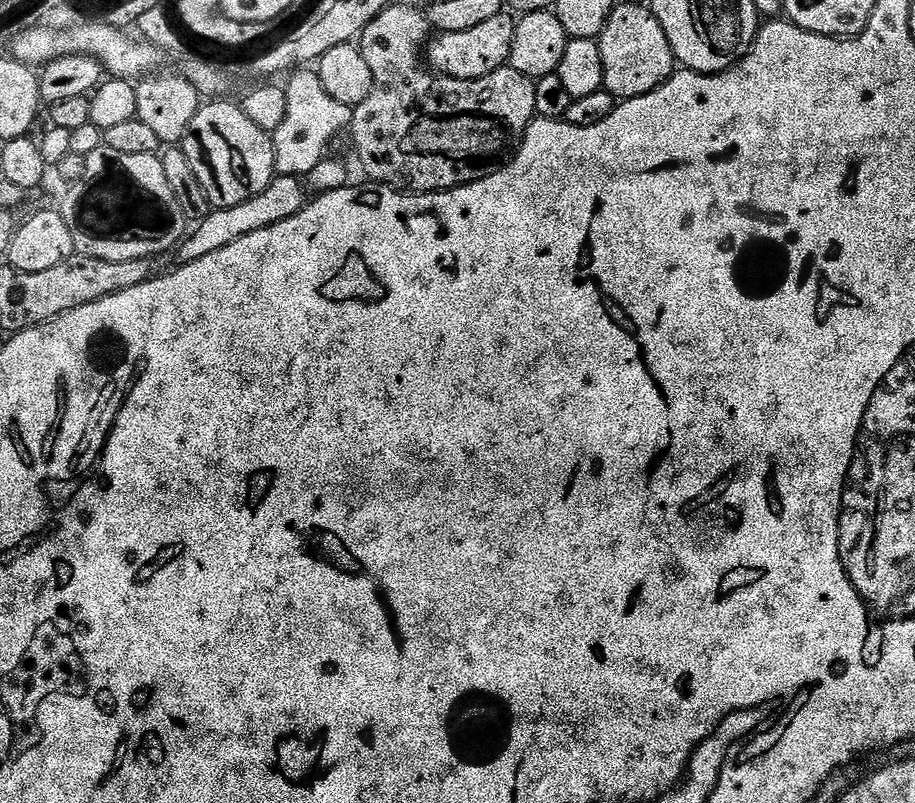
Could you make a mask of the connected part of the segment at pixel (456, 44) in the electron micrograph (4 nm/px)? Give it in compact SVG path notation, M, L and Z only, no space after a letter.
M501 14L489 18L470 30L442 32L432 37L426 44L426 64L433 72L441 76L458 78L459 80L477 80L486 78L486 74L494 74L494 70L505 67L510 58L510 50L514 46L514 30L516 20L511 15Z

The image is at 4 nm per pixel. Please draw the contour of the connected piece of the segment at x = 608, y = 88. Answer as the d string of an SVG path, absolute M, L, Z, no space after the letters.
M617 3L602 34L598 37L602 50L604 71L603 91L615 96L617 101L633 100L650 94L672 76L677 67L676 56L666 42L666 34L651 7L640 4Z

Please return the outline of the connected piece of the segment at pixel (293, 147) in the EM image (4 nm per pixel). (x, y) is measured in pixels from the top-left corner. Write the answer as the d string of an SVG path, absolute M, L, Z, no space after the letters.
M296 70L287 77L283 85L286 90L286 118L272 136L276 148L276 171L281 176L307 177L314 166L326 158L328 138L349 127L352 123L353 105L343 104L326 94L319 71Z

